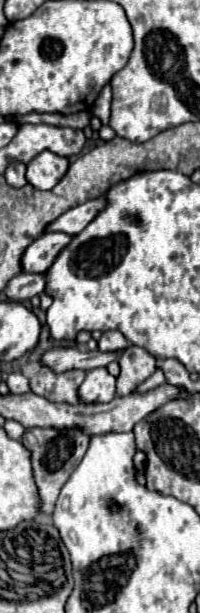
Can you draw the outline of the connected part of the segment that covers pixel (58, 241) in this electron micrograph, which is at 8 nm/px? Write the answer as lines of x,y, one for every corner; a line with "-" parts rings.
54,232
36,238
22,256
22,270
36,274
46,272
54,264
54,258
58,258
58,250
62,250
62,246
70,242
70,238
72,238
70,234
54,234

